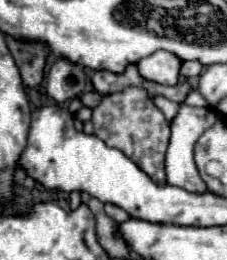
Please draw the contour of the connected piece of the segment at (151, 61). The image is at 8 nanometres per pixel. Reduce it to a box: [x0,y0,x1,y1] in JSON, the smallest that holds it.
[137,50,181,86]

